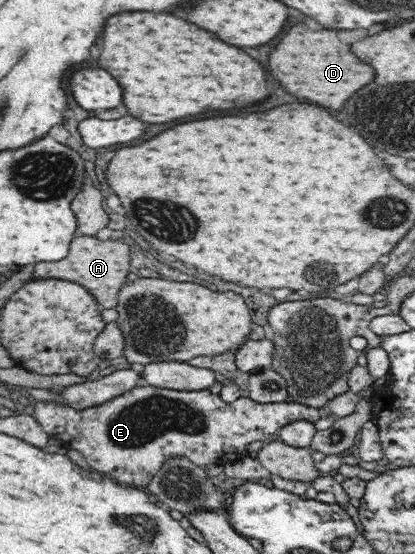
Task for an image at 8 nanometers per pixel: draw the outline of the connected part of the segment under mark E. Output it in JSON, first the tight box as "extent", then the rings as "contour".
{"extent":[30,384,324,487],"contour":[[[148,384],[115,397],[82,410],[56,402],[37,402],[30,414],[50,437],[81,452],[92,470],[136,487],[145,487],[168,458],[183,456],[200,467],[223,465],[247,456],[250,442],[268,442],[286,424],[297,420],[315,424],[324,414],[324,410],[292,401],[261,404],[240,397],[229,404],[208,389],[177,391]]]}

